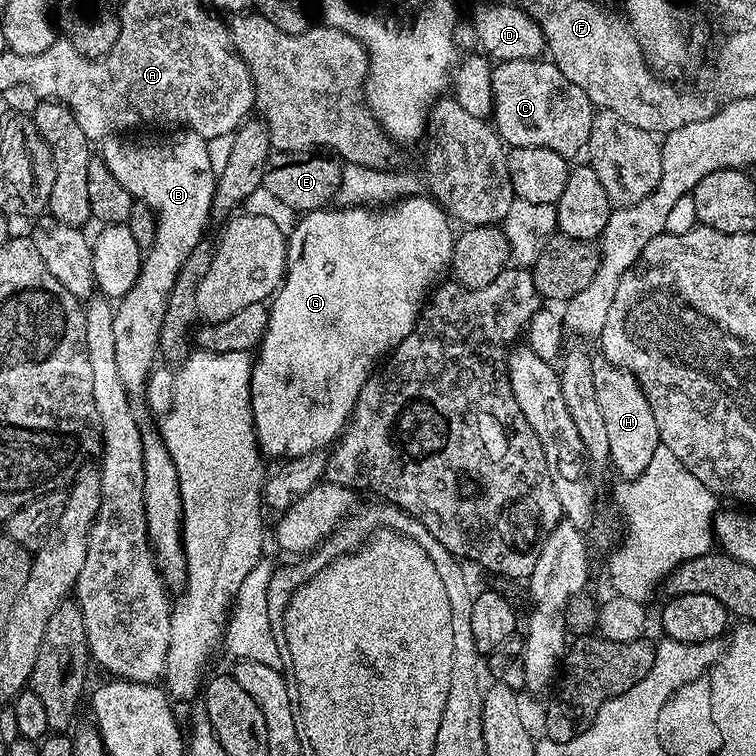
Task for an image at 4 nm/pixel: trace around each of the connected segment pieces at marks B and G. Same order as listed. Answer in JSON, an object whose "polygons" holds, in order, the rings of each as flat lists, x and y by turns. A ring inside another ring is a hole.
{"polygons":[[[187,130,169,132,172,132,169,136,160,136,157,140,127,140,129,138,127,135,117,134,109,136,102,144,102,148,104,148,102,159,106,162,106,166,110,166,110,174,114,174,114,178,118,178,118,182,122,182,122,186,126,186,133,201,151,206,152,211,156,213,156,225,158,226,158,234,154,238,151,248,147,249,146,255,143,257,140,273,134,286,130,286,130,290,124,296,119,297,112,318,118,378,128,391,129,397,136,398,132,400,132,410,137,414,143,413,146,408,145,401,140,397,145,395,149,372,152,371,158,360,160,331,170,298,170,290,174,290,174,278,178,278,178,270,182,270,186,258,190,258,193,250,205,239,204,230,212,216,212,199,216,189,217,174,210,166,208,141,197,132]],[[413,194,405,199,396,201,395,204,391,206,329,206,318,212,309,212,307,214,301,215,300,220,296,224,296,229,293,232,289,231,287,233,288,237,288,267,286,269,286,279,283,284,280,285,278,291,271,297,270,305,267,309,268,314,268,325,264,331,264,337,261,338,258,345,258,353,260,352,260,357,257,355,255,357,254,363,252,365,252,412,253,412,253,422,256,425,256,442,257,445,265,457,268,456,280,456,284,457,294,457,301,456,302,454,310,454,311,452,318,452,327,449,329,446,335,445,336,441,340,439,340,433,344,431,349,420,352,419,352,411,356,408,356,399,358,394,362,390,362,386,368,380,369,376,372,375,374,369,377,367,378,361,381,358,387,357,391,353,393,348,397,348,399,344,406,338,406,334,410,334,410,330,414,330,416,325,416,320,420,316,420,309,424,307,426,303,426,297,429,295,430,290,437,287,440,275,447,273,449,271,449,264,451,262,452,246,454,239,454,231,452,232,452,227,454,227,453,221,450,219,447,212,436,203,435,200,429,198,427,195,420,196,421,194]]]}

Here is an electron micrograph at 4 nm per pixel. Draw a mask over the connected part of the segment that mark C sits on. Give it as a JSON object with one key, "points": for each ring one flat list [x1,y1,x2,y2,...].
{"points":[[551,59,502,61,492,69,492,115,496,133,509,149,514,148,545,148,554,150,559,156,572,158,575,152,585,151,590,138,591,122,594,105,578,86,574,86,558,70]]}

